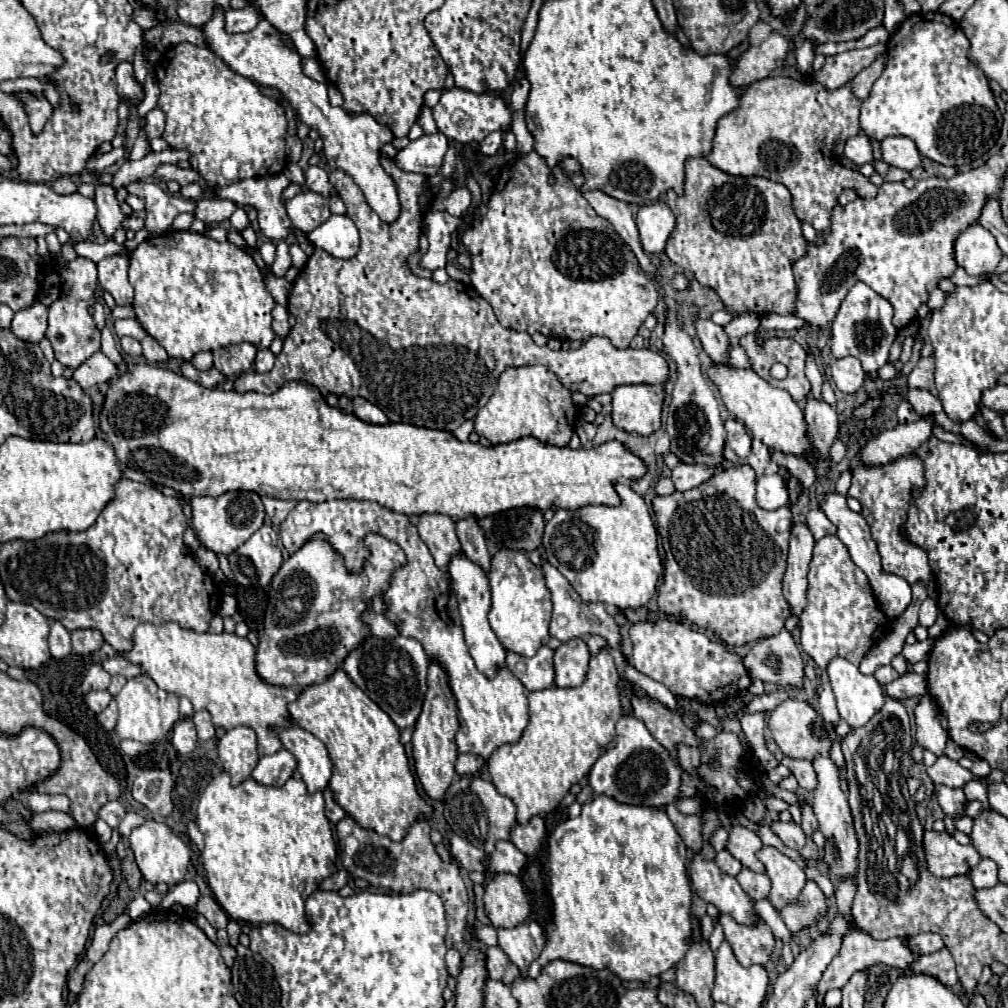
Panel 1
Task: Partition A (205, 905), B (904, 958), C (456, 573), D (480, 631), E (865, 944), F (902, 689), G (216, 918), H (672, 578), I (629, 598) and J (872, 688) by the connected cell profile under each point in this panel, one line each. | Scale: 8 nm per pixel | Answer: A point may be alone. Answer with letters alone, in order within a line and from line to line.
A G
B E
C D
F
H
I
J

